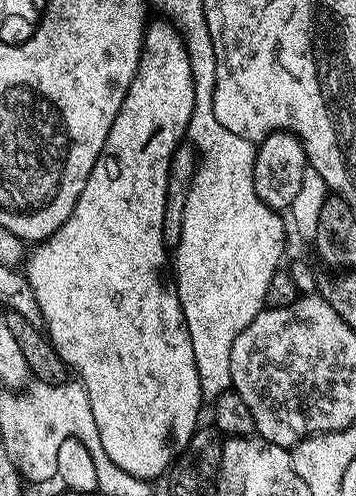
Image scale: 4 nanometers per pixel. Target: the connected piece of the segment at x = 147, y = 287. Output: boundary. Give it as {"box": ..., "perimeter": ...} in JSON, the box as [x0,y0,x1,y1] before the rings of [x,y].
{"box":[27,17,203,480],"perimeter":[[[160,17],[145,28],[145,43],[141,47],[139,69],[131,81],[131,89],[127,89],[123,105],[115,117],[115,125],[111,125],[111,133],[107,133],[107,141],[101,150],[101,156],[95,161],[95,169],[91,169],[91,177],[87,177],[87,185],[83,185],[83,193],[79,193],[79,201],[75,201],[75,209],[71,209],[71,217],[59,225],[59,229],[48,239],[36,244],[37,252],[29,263],[27,278],[35,299],[39,301],[44,330],[53,343],[54,349],[64,361],[66,368],[77,370],[80,386],[85,388],[91,401],[91,413],[95,413],[95,425],[99,429],[99,441],[103,441],[103,449],[107,449],[107,457],[119,465],[119,469],[127,469],[133,477],[156,480],[156,475],[164,476],[172,468],[179,452],[189,444],[193,432],[199,426],[197,418],[201,415],[203,400],[199,389],[199,373],[195,369],[195,349],[191,349],[191,333],[187,333],[187,321],[183,317],[183,309],[179,305],[179,297],[172,286],[165,284],[167,275],[167,248],[163,241],[163,225],[167,209],[167,193],[169,192],[169,163],[177,147],[182,146],[186,138],[191,109],[199,98],[199,91],[193,88],[195,72],[191,69],[189,53],[185,48],[185,36],[168,18]]]}

